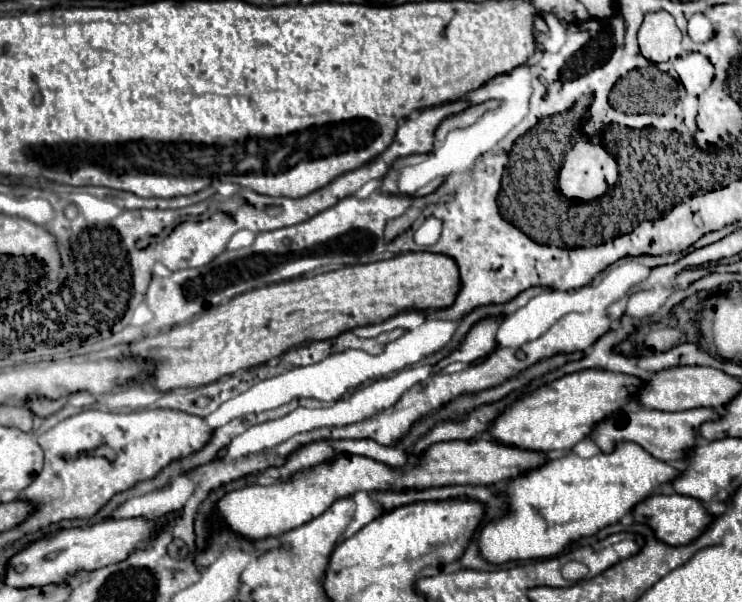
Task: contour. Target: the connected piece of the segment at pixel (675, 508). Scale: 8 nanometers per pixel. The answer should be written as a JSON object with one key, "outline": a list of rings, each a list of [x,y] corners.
{"outline":[[[650,495],[646,499],[642,499],[640,503],[634,505],[632,509],[632,517],[636,523],[644,523],[648,525],[656,539],[666,543],[666,545],[688,545],[692,539],[696,539],[712,521],[712,517],[706,513],[706,509],[702,507],[702,503],[694,497],[686,497],[686,495]]]}

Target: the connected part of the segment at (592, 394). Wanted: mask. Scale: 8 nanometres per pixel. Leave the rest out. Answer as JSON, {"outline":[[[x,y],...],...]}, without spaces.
{"outline":[[[602,369],[576,371],[512,401],[492,421],[488,431],[498,443],[508,447],[536,453],[548,453],[556,449],[568,451],[580,439],[584,439],[598,421],[602,421],[610,413],[616,413],[630,399],[630,395],[638,391],[640,385],[640,379],[622,373]]]}

